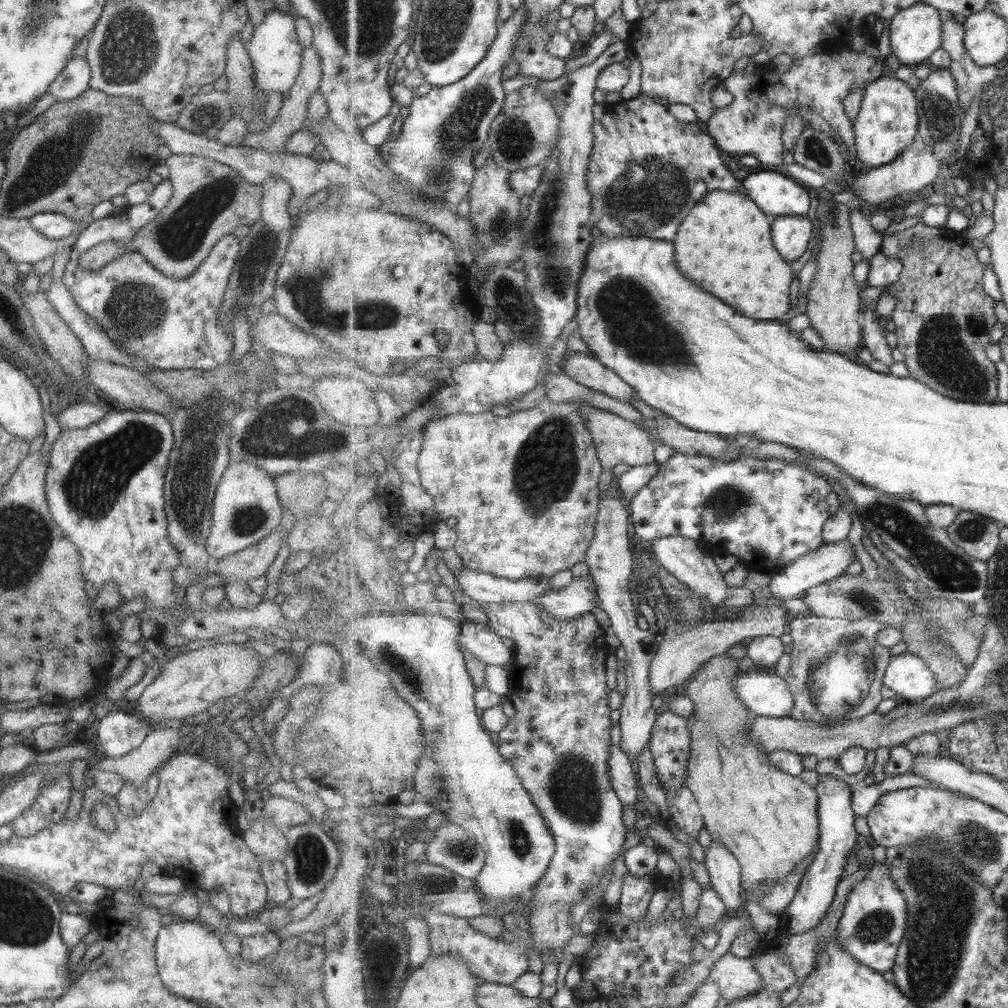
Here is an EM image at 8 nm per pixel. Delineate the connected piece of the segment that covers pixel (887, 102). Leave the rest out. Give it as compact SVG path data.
M894 76L883 77L867 87L864 104L856 120L857 156L870 168L886 166L904 154L920 137L921 116L918 96L908 82Z

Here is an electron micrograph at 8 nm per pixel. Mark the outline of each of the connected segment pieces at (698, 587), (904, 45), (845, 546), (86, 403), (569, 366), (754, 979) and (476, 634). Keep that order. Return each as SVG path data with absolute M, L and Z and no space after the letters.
M674 535L660 538L649 545L652 556L656 556L659 563L665 567L674 577L685 585L692 588L693 592L702 594L710 599L714 606L723 608L726 599L730 597L730 586L726 575L723 575L714 560L714 556L705 555L698 548L698 541L682 536Z
M919 3L900 12L892 20L890 31L890 45L893 54L896 54L904 64L916 67L920 62L926 62L944 46L943 12L927 3Z
M849 541L841 543L826 543L824 547L817 551L808 553L803 558L799 558L790 566L783 568L774 576L772 588L770 589L774 596L782 600L794 600L794 598L805 598L806 592L811 588L826 584L845 576L846 570L854 564L854 560L859 560L856 556L856 550Z
M87 399L78 404L65 408L58 414L58 423L62 431L87 428L88 425L95 424L108 414L111 407L98 406L94 399Z
M574 351L569 354L568 360L559 363L559 368L565 370L576 381L631 405L632 400L638 397L636 388L596 356Z
M729 953L716 962L711 980L721 989L723 998L729 1003L748 998L748 996L759 994L765 986L762 974L758 971L755 960L752 957L738 958Z
M466 622L461 631L461 644L470 648L480 660L489 665L504 666L514 661L515 649L508 646L500 634L489 627L482 628L476 622Z

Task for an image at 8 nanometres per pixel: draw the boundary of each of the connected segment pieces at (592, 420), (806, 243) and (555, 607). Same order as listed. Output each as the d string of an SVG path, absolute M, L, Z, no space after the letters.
M584 403L582 414L584 414L587 426L593 433L595 445L599 449L599 458L603 461L604 484L614 481L613 470L622 463L634 467L650 466L656 462L657 444L649 432L638 424L625 420L624 417L613 412L598 408L592 403Z
M807 215L778 216L774 228L776 246L788 262L796 262L809 251L814 230L816 226Z
M593 576L575 579L564 590L550 590L534 602L560 619L578 618L596 608L596 598L599 596L599 587L596 586L597 581Z

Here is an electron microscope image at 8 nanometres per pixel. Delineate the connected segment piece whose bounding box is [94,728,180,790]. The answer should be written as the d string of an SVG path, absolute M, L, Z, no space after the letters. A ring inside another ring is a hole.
M172 728L154 729L138 748L118 758L96 759L94 766L120 774L125 784L139 790L145 786L152 773L157 772L164 762L176 754L179 736L179 731Z

